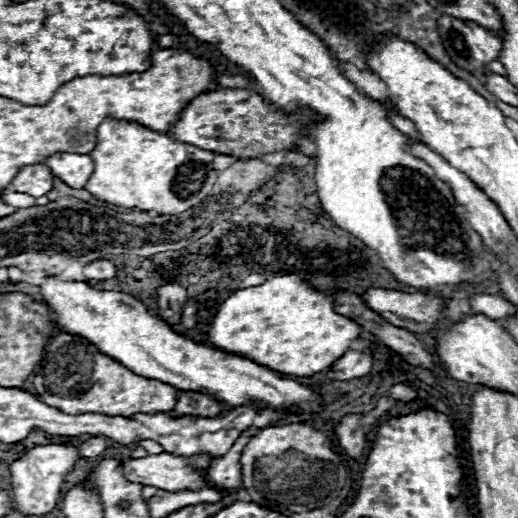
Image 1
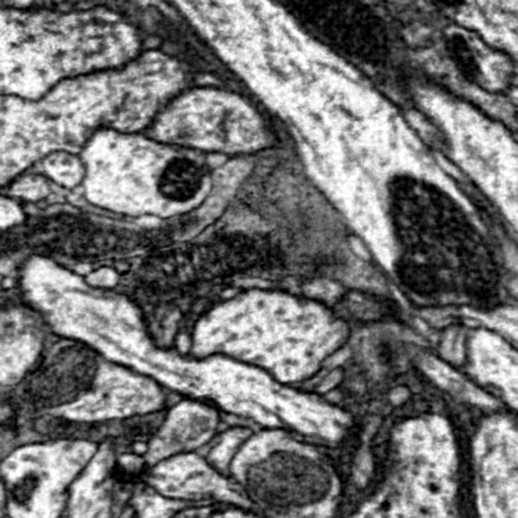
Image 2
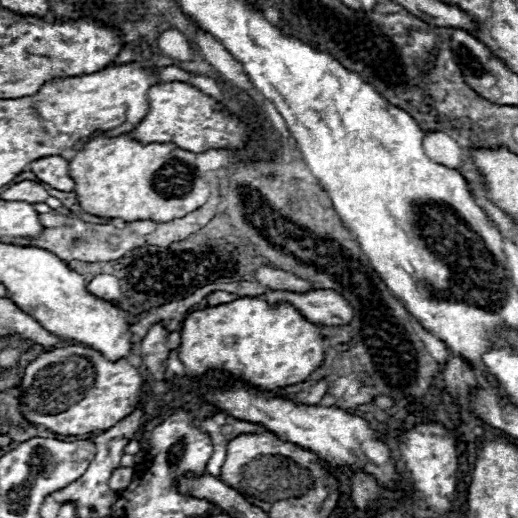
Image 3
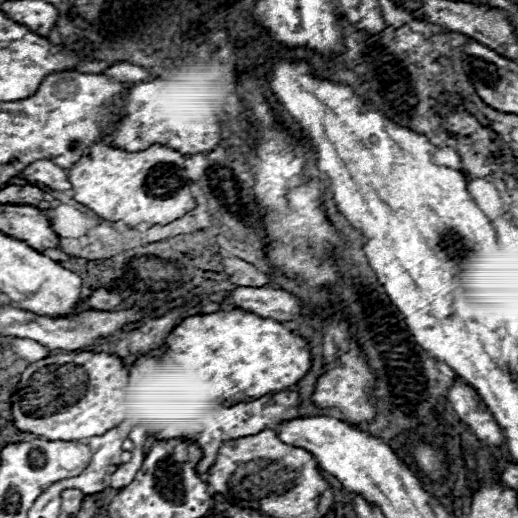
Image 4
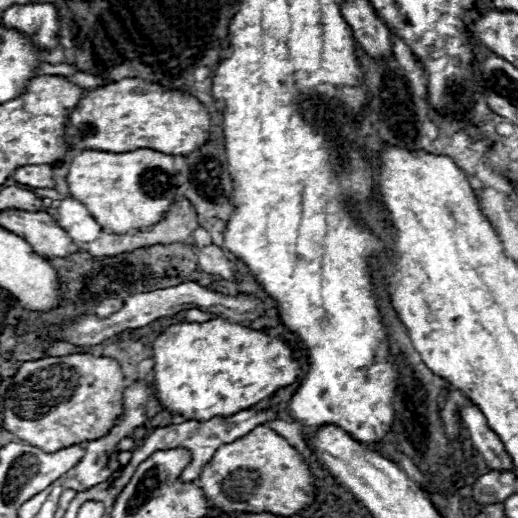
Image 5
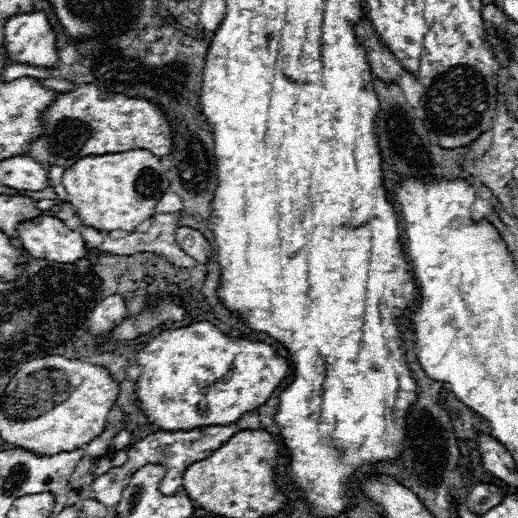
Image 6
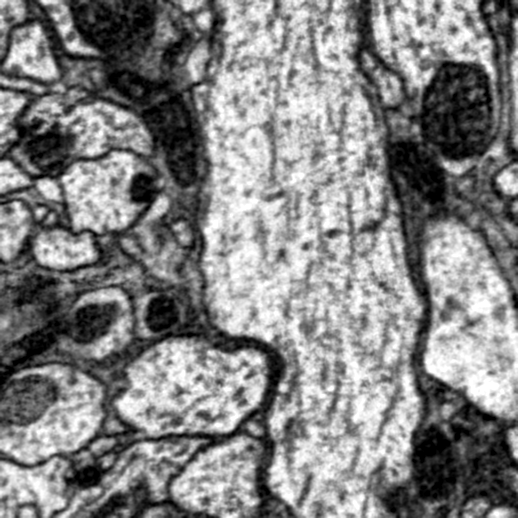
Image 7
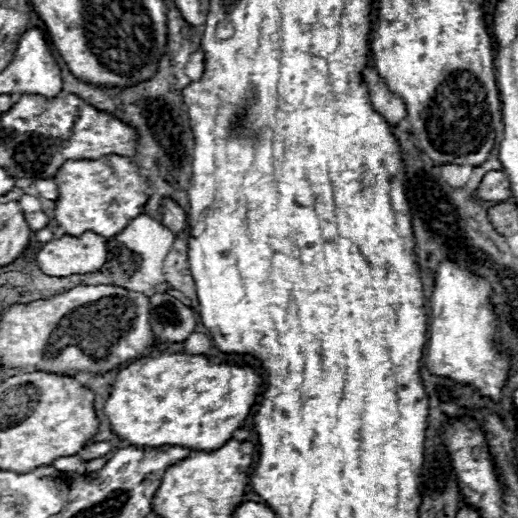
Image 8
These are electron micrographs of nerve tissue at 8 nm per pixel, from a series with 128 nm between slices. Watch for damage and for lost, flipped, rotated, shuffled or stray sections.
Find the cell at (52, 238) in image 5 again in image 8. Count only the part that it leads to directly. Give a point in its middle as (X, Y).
(70, 256)

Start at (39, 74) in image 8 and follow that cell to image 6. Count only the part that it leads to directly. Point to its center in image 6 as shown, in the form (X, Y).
(30, 39)

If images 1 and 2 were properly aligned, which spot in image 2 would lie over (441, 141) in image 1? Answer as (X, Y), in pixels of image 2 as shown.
(441, 141)

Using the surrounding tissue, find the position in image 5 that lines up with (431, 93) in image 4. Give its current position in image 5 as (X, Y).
(431, 93)

